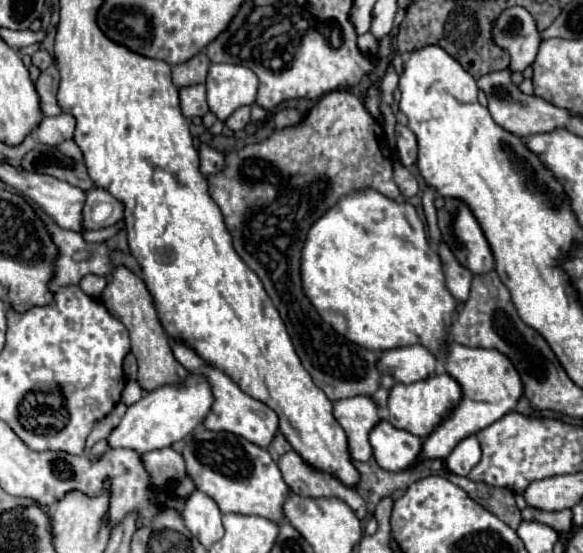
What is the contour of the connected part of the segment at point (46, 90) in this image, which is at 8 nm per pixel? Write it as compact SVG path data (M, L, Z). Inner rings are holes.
M56 64L42 70L36 80L36 92L40 96L40 110L44 116L58 116L62 112L60 106L56 104L58 82L60 82L60 74L58 74Z

